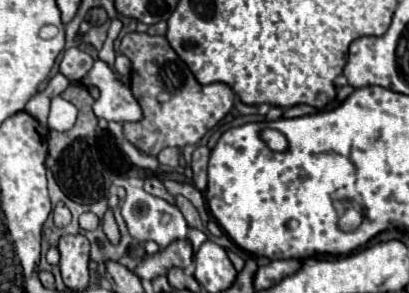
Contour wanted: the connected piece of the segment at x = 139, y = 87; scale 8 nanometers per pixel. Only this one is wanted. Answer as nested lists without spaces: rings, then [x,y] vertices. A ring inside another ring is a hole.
[[[131,32],[125,34],[121,40],[121,54],[125,54],[131,60],[131,92],[137,98],[137,102],[143,108],[143,122],[135,124],[123,124],[125,138],[141,148],[147,154],[157,156],[163,148],[183,148],[187,144],[197,144],[221,118],[225,118],[233,106],[233,90],[227,84],[209,84],[203,86],[195,80],[187,64],[175,54],[175,50],[169,46],[165,36],[151,36],[151,34],[139,34]]]

